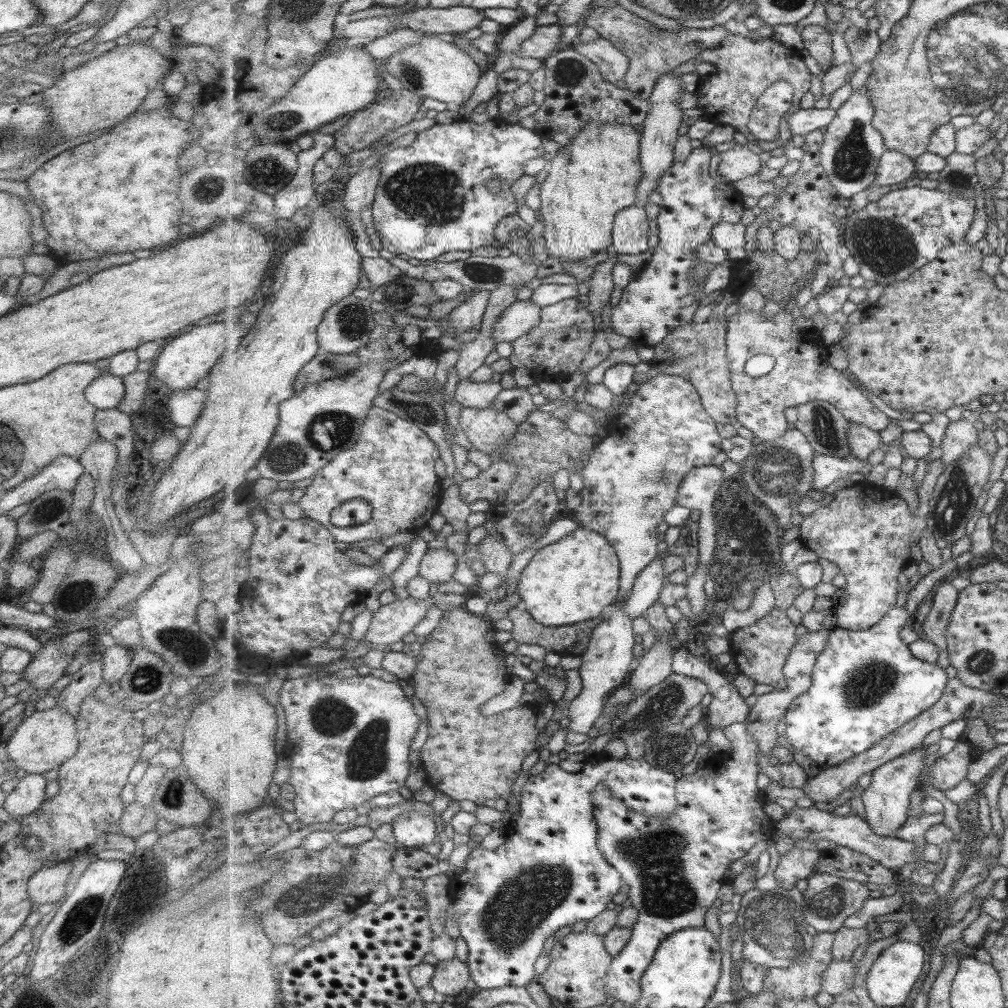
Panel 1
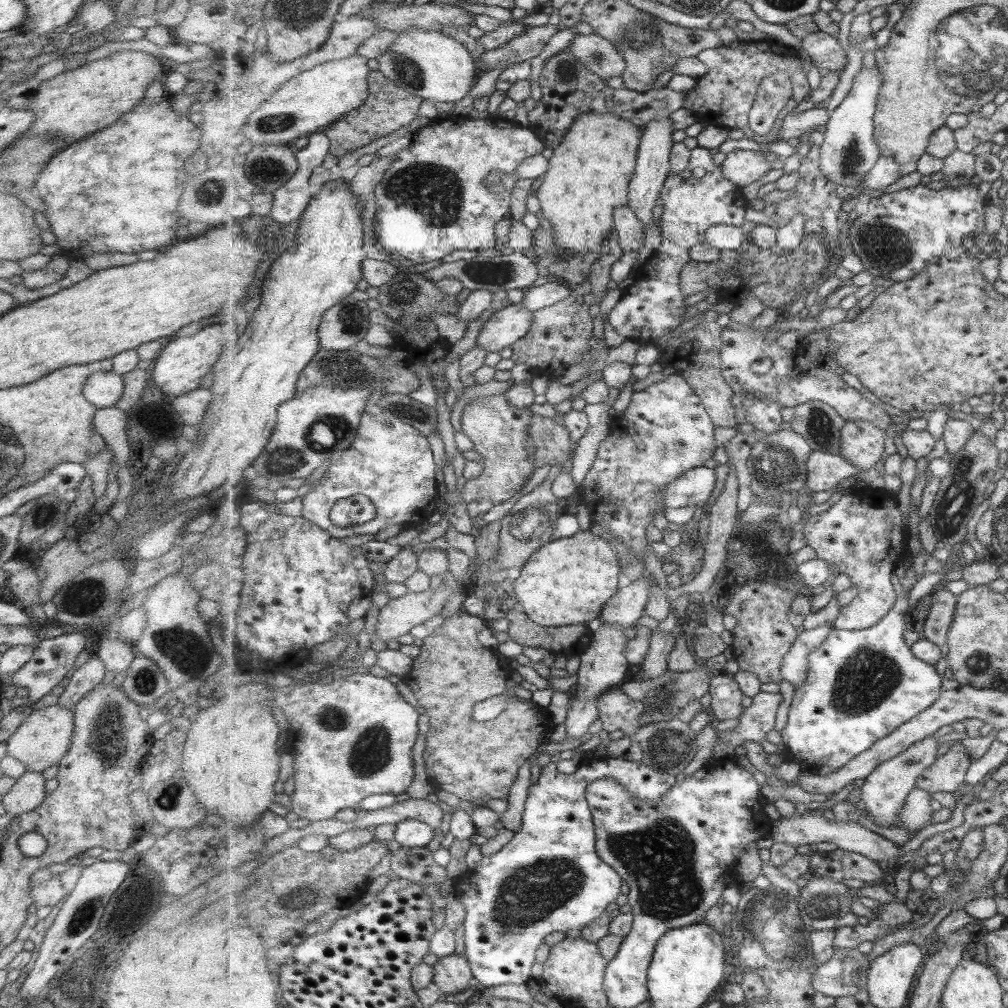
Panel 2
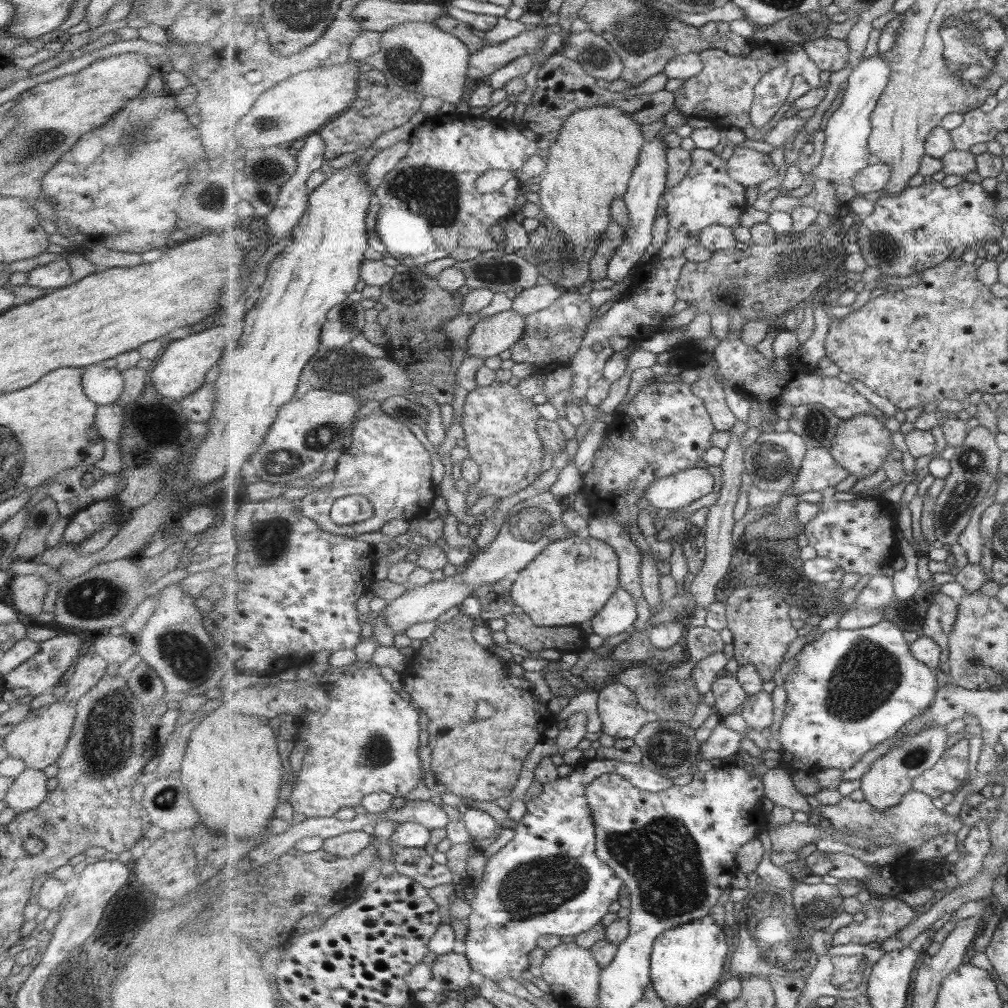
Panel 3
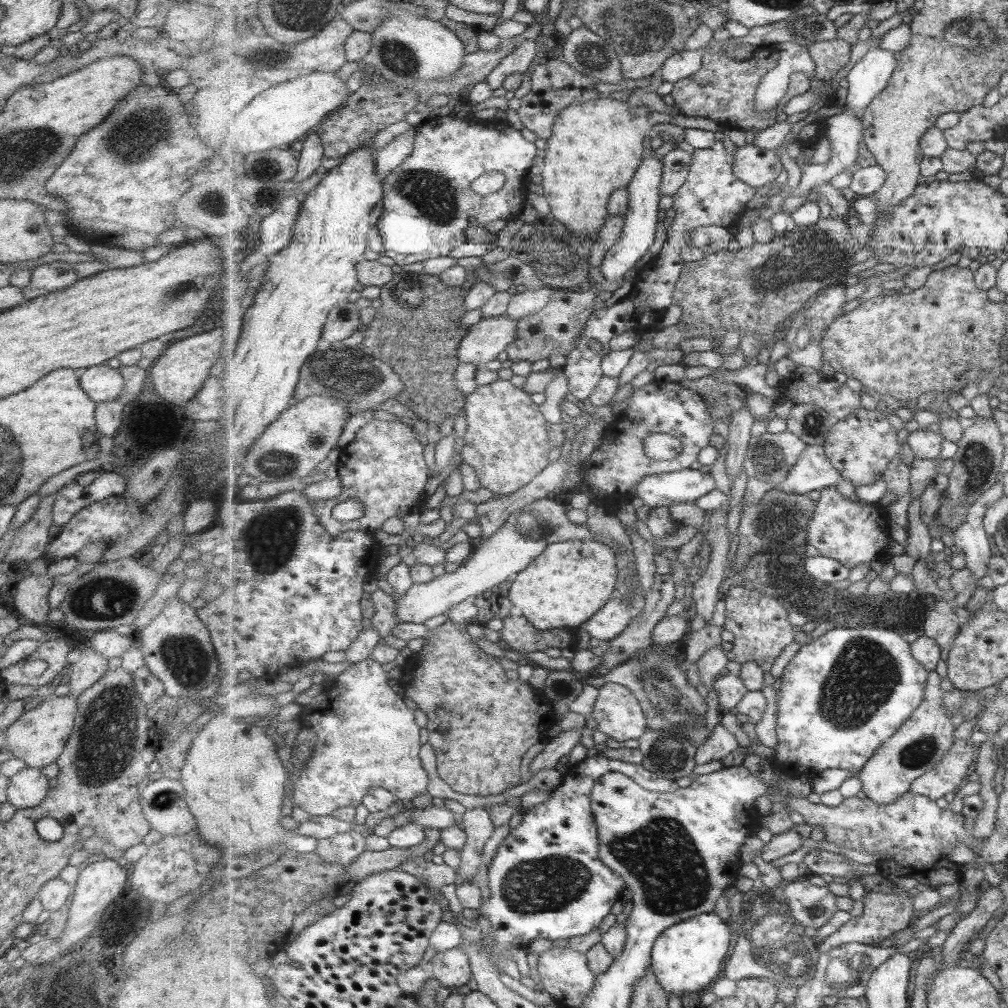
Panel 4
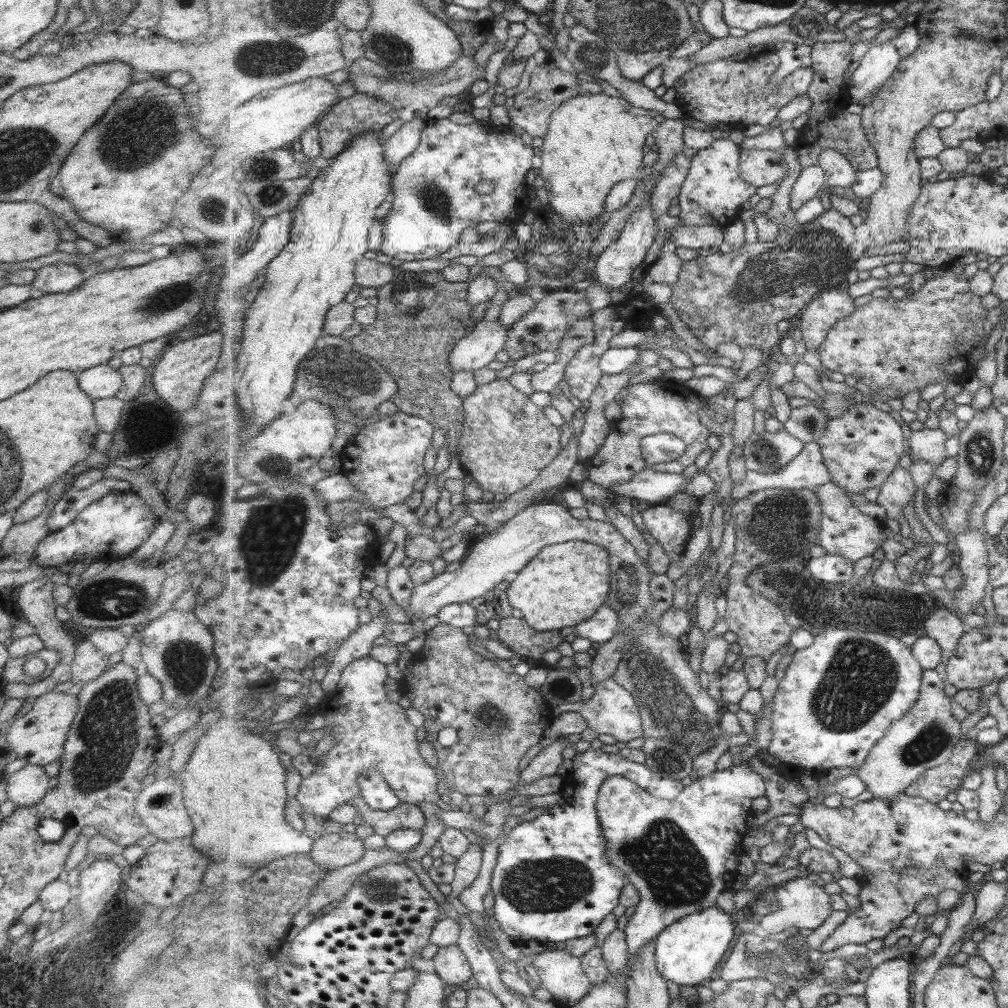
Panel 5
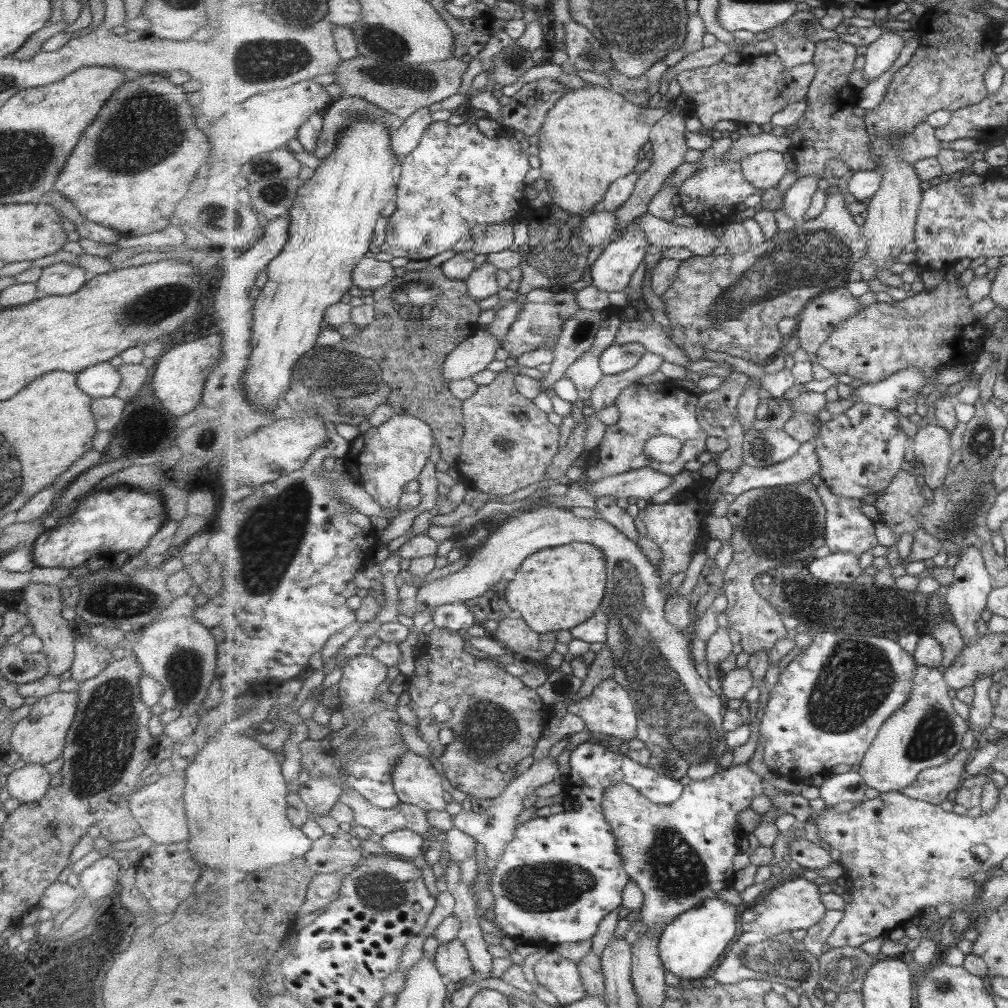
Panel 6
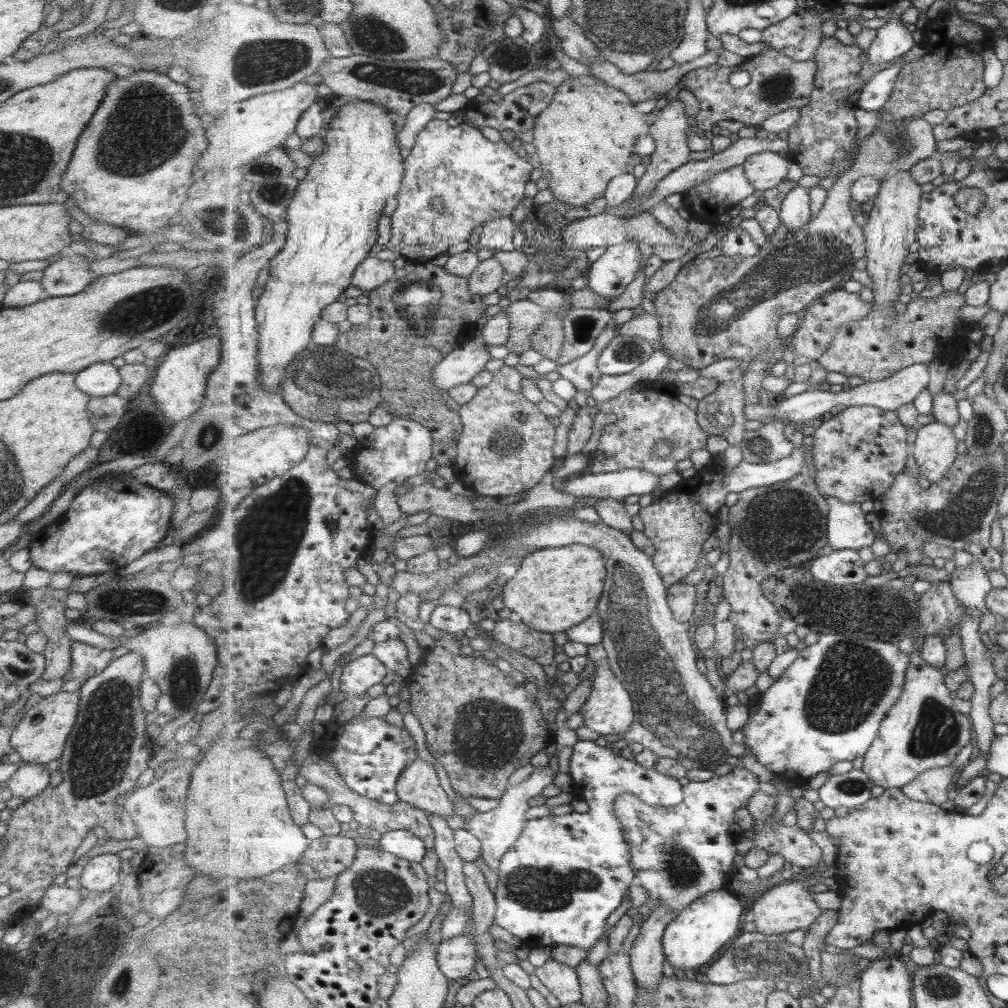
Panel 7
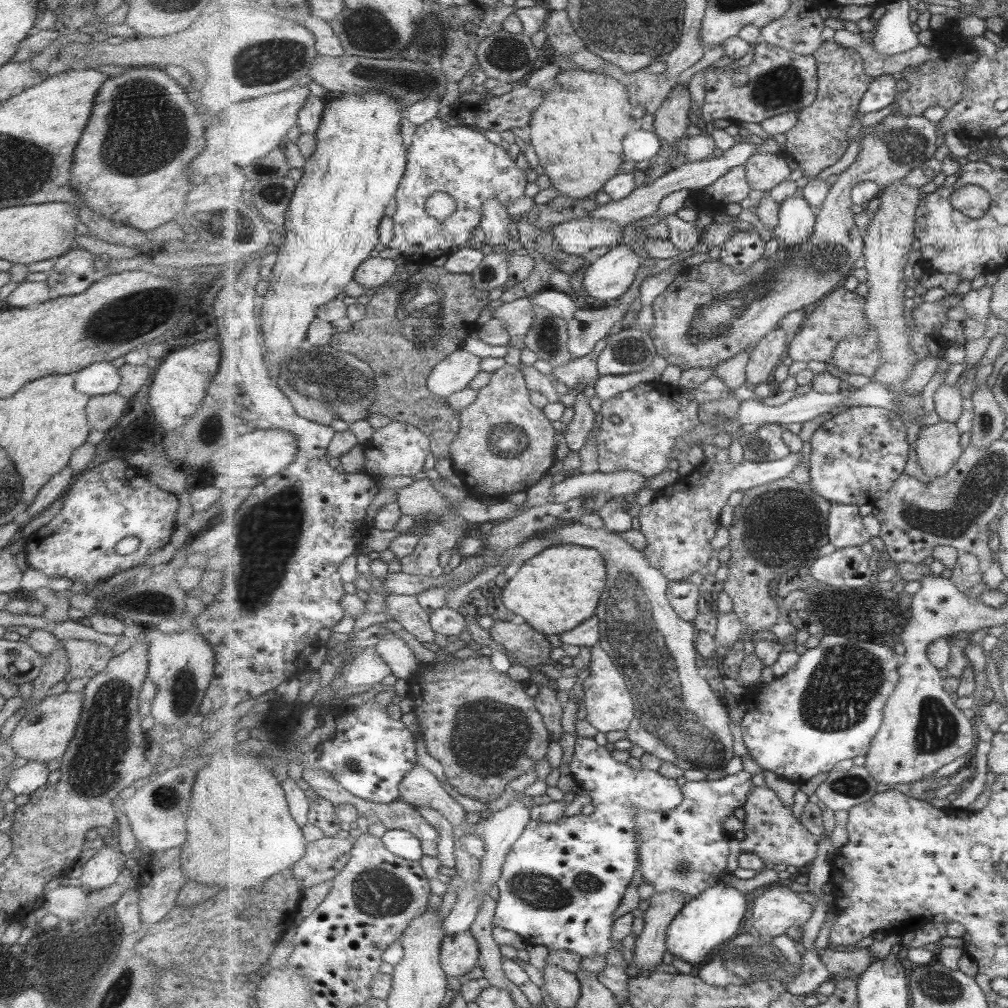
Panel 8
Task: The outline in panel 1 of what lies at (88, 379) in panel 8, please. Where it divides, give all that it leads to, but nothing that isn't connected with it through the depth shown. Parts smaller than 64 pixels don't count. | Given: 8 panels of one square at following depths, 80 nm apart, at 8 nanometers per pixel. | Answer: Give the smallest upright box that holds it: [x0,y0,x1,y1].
[84,374,124,409]

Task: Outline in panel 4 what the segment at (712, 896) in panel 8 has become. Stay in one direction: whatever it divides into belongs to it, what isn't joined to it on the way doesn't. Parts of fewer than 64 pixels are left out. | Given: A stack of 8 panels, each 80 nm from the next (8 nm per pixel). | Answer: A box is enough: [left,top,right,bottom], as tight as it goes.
[652,913,731,996]

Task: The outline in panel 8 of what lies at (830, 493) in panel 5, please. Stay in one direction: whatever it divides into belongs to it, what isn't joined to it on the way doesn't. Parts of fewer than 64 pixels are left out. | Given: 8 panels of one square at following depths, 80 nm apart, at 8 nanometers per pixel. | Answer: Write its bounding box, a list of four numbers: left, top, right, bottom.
[829,502,871,549]

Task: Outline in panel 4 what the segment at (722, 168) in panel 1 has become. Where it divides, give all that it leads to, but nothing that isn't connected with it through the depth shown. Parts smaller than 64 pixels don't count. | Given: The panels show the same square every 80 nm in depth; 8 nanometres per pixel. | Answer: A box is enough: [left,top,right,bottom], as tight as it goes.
[734,145,783,189]

